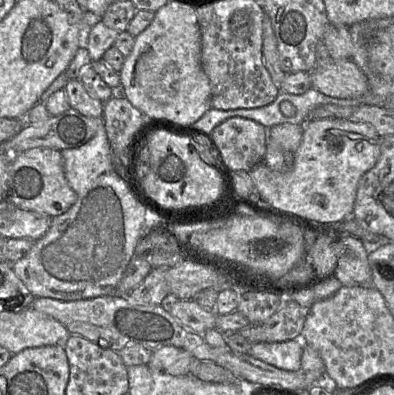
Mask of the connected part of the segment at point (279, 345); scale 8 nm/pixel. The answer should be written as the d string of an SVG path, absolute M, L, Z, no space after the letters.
M300 339L252 343L248 355L286 371L301 369L304 344Z

